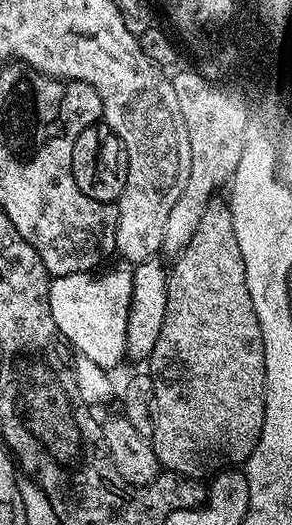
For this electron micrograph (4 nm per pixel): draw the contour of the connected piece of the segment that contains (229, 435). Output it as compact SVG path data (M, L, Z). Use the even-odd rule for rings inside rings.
M214 199L209 202L207 211L203 211L203 219L199 223L199 227L195 227L195 235L191 235L191 243L187 243L187 247L183 247L183 251L176 254L174 261L177 262L174 263L173 269L171 265L168 270L169 298L167 299L167 315L163 319L163 331L159 331L159 339L155 339L155 347L147 359L147 369L153 378L153 408L155 410L155 424L151 440L155 455L168 472L205 479L227 468L244 466L259 443L265 422L263 335L259 331L259 319L255 315L251 295L247 291L245 264L243 263L243 255L239 255L239 239L235 239L235 227L231 219L228 200Z

